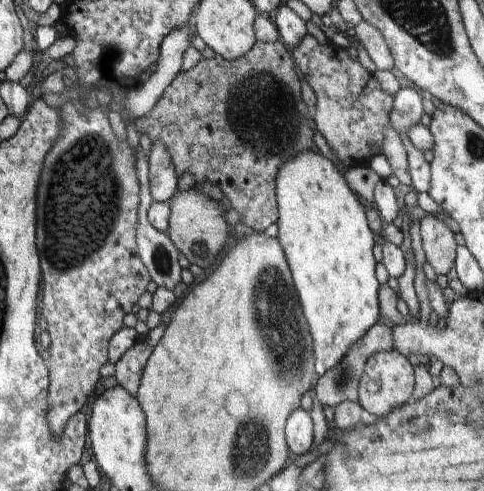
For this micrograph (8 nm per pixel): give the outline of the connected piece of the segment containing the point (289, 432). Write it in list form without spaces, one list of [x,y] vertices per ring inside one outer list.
[[[300,406],[291,412],[286,419],[284,434],[292,457],[299,457],[313,449],[313,428],[310,412],[306,412]]]

